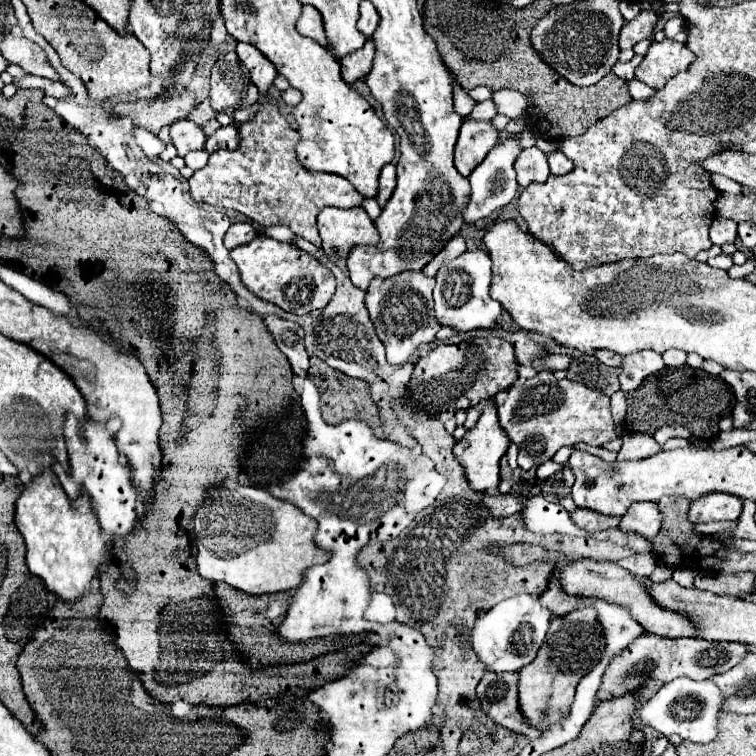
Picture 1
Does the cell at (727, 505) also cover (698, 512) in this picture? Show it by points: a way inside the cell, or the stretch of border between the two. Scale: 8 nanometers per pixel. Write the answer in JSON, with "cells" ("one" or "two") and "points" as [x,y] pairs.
{"cells":"one","points":[[713,510]]}

